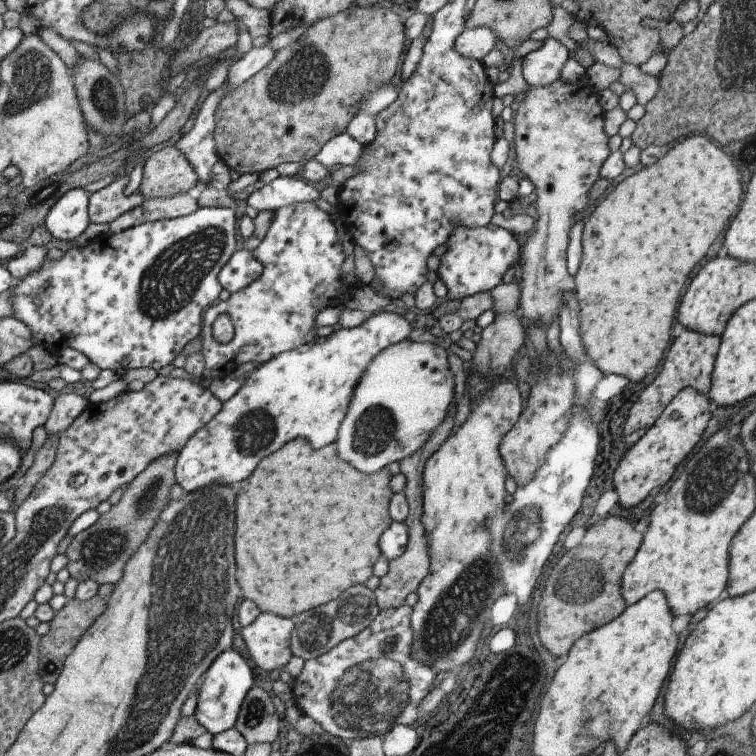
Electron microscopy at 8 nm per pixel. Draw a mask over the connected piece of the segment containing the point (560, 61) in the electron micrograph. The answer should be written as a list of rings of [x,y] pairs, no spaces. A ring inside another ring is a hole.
[[[546,37],[541,45],[525,54],[521,59],[521,74],[529,87],[547,87],[560,78],[560,72],[569,58],[567,48],[556,39]]]

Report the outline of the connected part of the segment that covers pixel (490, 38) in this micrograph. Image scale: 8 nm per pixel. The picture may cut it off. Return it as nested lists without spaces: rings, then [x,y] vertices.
[[[485,27],[463,29],[453,41],[453,50],[468,59],[478,61],[493,49],[498,39]]]

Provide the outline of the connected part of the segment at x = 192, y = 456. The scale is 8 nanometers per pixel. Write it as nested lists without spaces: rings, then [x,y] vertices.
[[[376,311],[367,316],[361,325],[355,328],[339,328],[326,337],[317,337],[296,349],[282,352],[267,362],[257,366],[248,374],[241,387],[227,401],[223,401],[219,412],[205,423],[176,454],[174,482],[192,493],[213,485],[231,486],[247,478],[257,462],[267,454],[279,450],[287,440],[305,438],[311,448],[321,448],[333,443],[353,387],[360,379],[364,368],[379,355],[384,348],[408,339],[410,323],[394,313]]]

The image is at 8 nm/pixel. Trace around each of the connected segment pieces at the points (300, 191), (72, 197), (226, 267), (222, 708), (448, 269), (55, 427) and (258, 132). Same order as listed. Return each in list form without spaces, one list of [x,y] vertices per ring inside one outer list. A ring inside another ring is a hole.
[[[277,177],[267,184],[252,191],[245,200],[248,206],[258,212],[261,210],[277,210],[293,203],[314,202],[319,192],[309,186],[307,181],[297,177]]]
[[[75,187],[67,190],[49,208],[44,218],[44,226],[54,239],[73,240],[87,228],[90,223],[89,195],[81,187]]]
[[[241,249],[233,252],[227,259],[217,275],[221,288],[229,293],[234,293],[245,288],[260,275],[262,266],[253,258],[250,252]]]
[[[231,648],[223,651],[213,659],[205,674],[197,682],[197,697],[193,713],[195,720],[211,735],[234,728],[241,701],[251,685],[253,685],[253,676],[247,662]]]
[[[486,224],[482,227],[455,227],[444,242],[446,250],[438,258],[436,270],[438,279],[447,289],[446,300],[461,300],[462,298],[489,292],[501,283],[503,274],[513,267],[520,258],[520,239],[504,228]]]
[[[61,392],[54,398],[48,419],[44,422],[47,435],[59,436],[83,412],[87,402],[73,392]]]
[[[374,4],[370,8],[343,9],[331,16],[315,21],[307,31],[303,32],[289,46],[286,46],[283,50],[277,50],[272,60],[261,70],[247,77],[247,80],[230,90],[226,94],[226,98],[223,97],[219,101],[214,110],[214,127],[212,128],[216,157],[222,161],[228,170],[235,170],[239,176],[243,174],[259,175],[265,170],[275,168],[279,164],[285,164],[285,162],[305,162],[305,160],[313,159],[330,138],[346,132],[348,122],[358,112],[360,101],[363,101],[382,85],[388,85],[391,82],[393,74],[397,72],[397,64],[401,62],[401,58],[403,59],[407,46],[406,34],[401,22],[402,20],[384,4]]]

